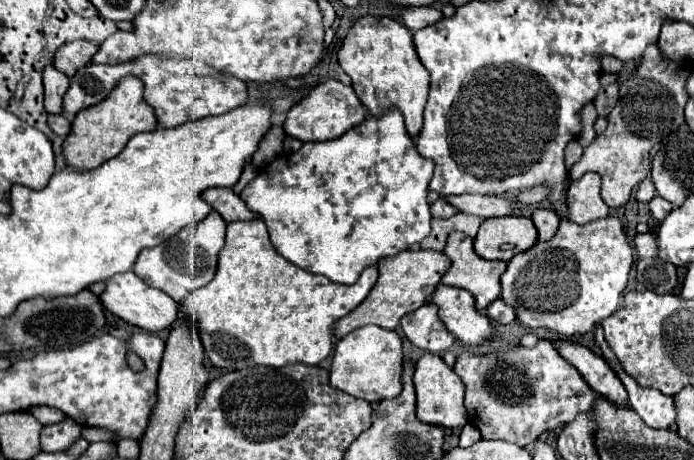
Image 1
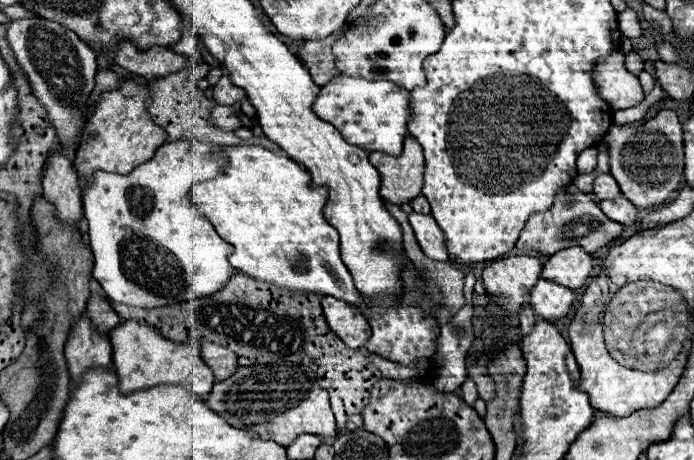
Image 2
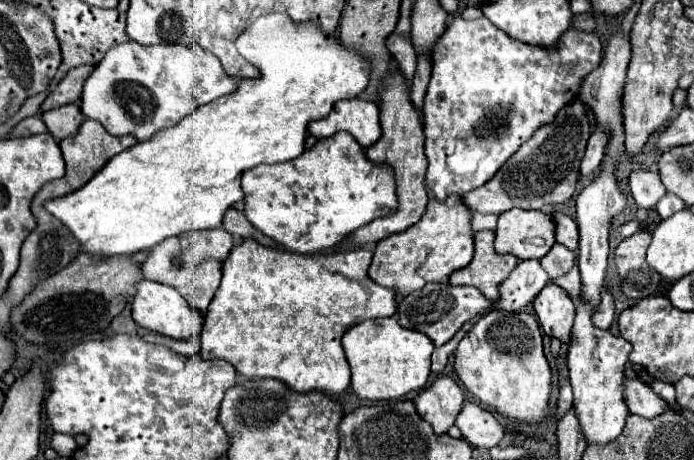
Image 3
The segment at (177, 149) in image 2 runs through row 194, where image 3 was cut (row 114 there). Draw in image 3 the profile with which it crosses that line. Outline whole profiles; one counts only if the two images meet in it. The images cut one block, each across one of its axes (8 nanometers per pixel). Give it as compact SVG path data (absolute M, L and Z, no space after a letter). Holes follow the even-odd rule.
M134 40L122 42L122 46L112 46L100 64L96 64L94 72L84 84L84 94L80 100L80 110L86 118L98 120L110 134L126 136L132 134L138 142L146 142L154 138L156 132L178 124L198 106L210 104L212 100L230 94L236 88L236 80L232 80L220 60L196 44L148 44L142 46Z

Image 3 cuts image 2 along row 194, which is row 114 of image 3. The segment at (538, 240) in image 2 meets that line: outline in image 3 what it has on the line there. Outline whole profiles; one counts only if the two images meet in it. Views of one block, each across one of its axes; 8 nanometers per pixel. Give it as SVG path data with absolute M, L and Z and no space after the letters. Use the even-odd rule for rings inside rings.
M574 100L572 104L564 106L550 124L540 126L536 134L504 162L502 170L498 170L490 182L470 190L470 194L464 194L464 202L472 208L472 212L482 214L502 214L510 208L546 210L558 202L568 202L576 192L580 160L590 134L590 114L582 100Z

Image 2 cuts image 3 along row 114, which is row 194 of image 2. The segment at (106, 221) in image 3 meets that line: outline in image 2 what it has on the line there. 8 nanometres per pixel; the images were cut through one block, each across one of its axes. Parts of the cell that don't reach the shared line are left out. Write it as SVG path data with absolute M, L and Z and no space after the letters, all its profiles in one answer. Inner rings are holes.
M242 144L242 146L222 146L222 154L226 156L226 168L220 176L196 182L190 188L190 202L192 206L206 216L206 220L214 226L220 238L234 246L234 254L230 256L230 264L238 268L242 274L270 282L288 290L302 290L302 292L318 292L326 296L334 296L354 304L356 308L364 308L364 300L354 288L352 276L344 262L340 260L338 248L338 232L332 228L324 216L322 208L328 198L326 188L310 188L310 174L298 166L294 160L286 156L276 156L270 150L258 144ZM298 258L306 258L306 270L294 272L292 264Z

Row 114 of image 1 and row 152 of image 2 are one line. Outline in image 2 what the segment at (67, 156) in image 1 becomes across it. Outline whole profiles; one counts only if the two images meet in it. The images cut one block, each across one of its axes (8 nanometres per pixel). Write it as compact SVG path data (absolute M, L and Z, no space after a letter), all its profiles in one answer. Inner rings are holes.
M126 80L118 90L102 94L92 118L86 122L80 138L80 146L76 150L76 158L72 160L78 176L88 184L94 178L96 170L106 170L114 174L130 174L140 164L154 158L154 152L166 142L166 132L152 122L146 114L146 98L148 90L144 84L134 84L134 80Z

